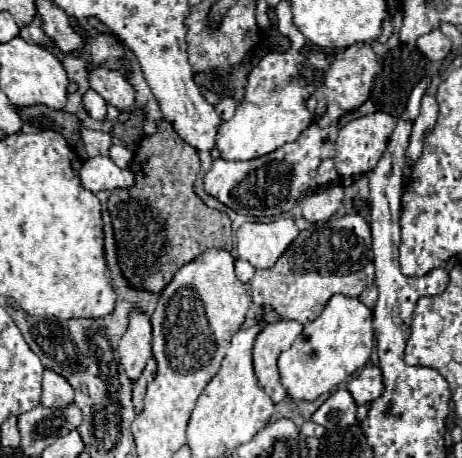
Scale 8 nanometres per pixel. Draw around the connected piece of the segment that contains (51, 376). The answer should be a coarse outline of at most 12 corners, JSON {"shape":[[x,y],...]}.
{"shape":[[45,370],[41,404],[63,410],[73,388],[63,376]]}

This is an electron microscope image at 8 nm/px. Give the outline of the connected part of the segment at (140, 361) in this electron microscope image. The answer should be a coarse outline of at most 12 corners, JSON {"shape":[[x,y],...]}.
{"shape":[[133,310],[119,340],[121,366],[135,382],[151,352],[151,322]]}

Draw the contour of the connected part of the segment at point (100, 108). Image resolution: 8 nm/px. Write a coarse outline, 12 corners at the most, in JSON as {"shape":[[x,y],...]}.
{"shape":[[95,90],[83,94],[91,118],[103,120],[107,104]]}

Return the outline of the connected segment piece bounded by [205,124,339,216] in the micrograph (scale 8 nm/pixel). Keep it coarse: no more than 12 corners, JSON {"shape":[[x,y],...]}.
{"shape":[[311,124],[249,162],[217,158],[205,192],[245,216],[289,212],[335,156]]}

